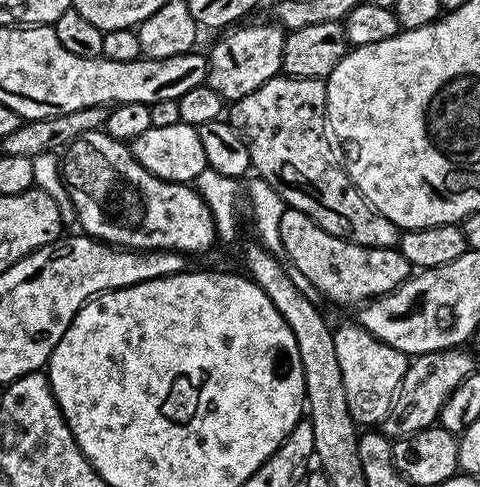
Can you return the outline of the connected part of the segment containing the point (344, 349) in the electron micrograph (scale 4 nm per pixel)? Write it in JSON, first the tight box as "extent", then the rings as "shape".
{"extent":[334,325,408,425],"shape":[[[359,325],[337,328],[334,331],[336,358],[340,360],[340,373],[344,376],[344,393],[348,397],[348,409],[355,423],[378,425],[394,406],[394,396],[408,366],[407,356]]]}

